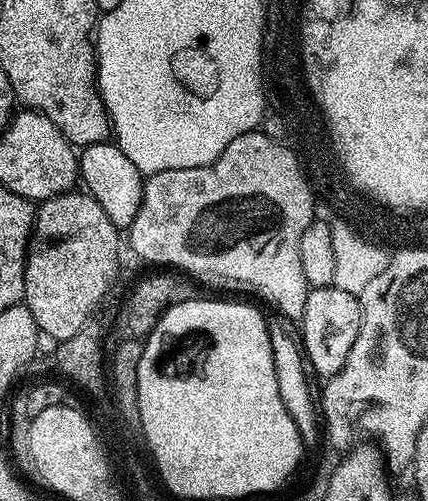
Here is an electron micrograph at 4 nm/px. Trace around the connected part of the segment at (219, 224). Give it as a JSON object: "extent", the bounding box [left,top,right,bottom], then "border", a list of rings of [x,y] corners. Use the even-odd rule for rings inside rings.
{"extent":[128,129,316,321],"border":[[[255,129],[248,132],[247,135],[241,135],[233,139],[224,149],[222,156],[206,167],[168,169],[149,176],[142,184],[140,209],[128,228],[131,249],[140,258],[147,259],[150,263],[162,263],[158,265],[166,269],[177,269],[179,272],[189,273],[194,277],[199,277],[198,275],[219,275],[222,279],[231,279],[234,283],[243,283],[246,287],[255,287],[258,290],[259,297],[267,299],[279,311],[279,313],[277,312],[279,316],[285,317],[284,315],[287,315],[288,318],[294,319],[294,321],[301,320],[311,286],[306,282],[304,269],[300,266],[300,237],[304,237],[304,229],[308,229],[308,225],[315,222],[314,197],[316,195],[309,187],[303,186],[303,181],[298,176],[298,170],[295,170],[294,154],[294,151],[285,143],[271,139],[269,135]]]}

